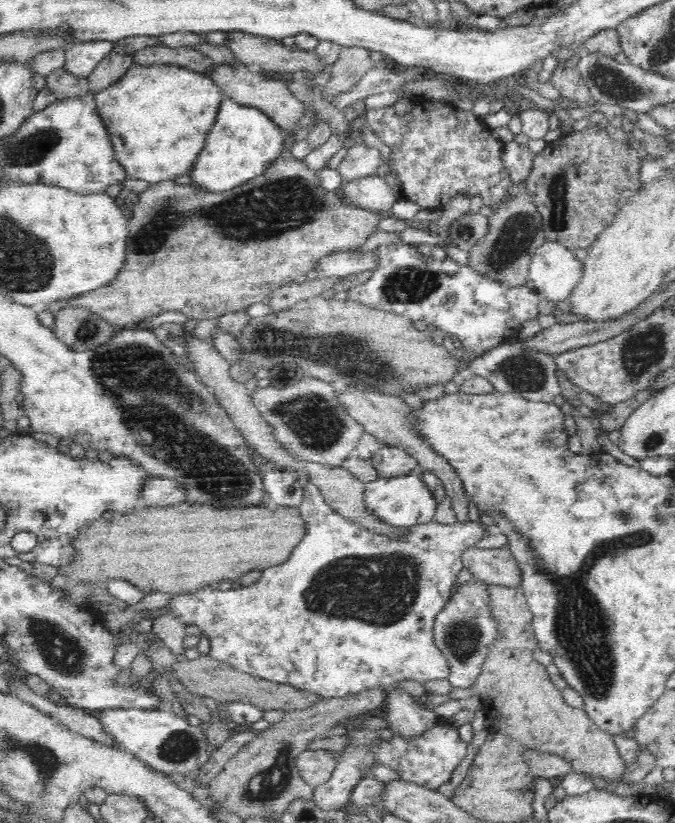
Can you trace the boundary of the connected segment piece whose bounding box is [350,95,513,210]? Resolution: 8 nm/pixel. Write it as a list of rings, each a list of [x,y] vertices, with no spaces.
[[[422,95],[413,98],[412,110],[398,115],[394,105],[389,107],[366,110],[364,118],[351,122],[351,130],[356,133],[362,125],[370,125],[376,135],[389,146],[392,151],[392,173],[402,180],[401,197],[428,210],[441,210],[454,196],[460,193],[470,198],[478,196],[487,206],[494,208],[498,203],[509,198],[508,189],[512,186],[508,171],[501,161],[503,142],[496,140],[492,131],[485,125],[484,119],[472,112],[458,112],[454,104],[432,100]]]

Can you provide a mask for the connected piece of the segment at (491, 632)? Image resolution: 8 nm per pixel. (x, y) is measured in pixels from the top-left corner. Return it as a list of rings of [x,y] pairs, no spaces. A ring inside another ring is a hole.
[[[472,578],[458,588],[436,616],[434,624],[434,641],[447,658],[450,674],[448,682],[452,688],[471,688],[481,674],[487,646],[495,639],[497,624],[489,618],[487,606],[489,594],[486,583]]]

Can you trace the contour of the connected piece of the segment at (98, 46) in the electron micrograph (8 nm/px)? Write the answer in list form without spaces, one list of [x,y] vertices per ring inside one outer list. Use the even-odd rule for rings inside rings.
[[[80,41],[65,49],[64,67],[74,76],[88,79],[92,71],[116,47],[114,41]]]

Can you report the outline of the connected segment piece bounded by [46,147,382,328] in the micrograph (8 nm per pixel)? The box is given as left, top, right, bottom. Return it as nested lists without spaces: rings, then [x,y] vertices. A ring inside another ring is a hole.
[[[287,147],[272,163],[272,166],[265,170],[264,174],[242,183],[242,186],[236,186],[232,190],[212,192],[205,190],[194,182],[187,186],[172,180],[152,184],[148,190],[139,196],[139,201],[133,209],[133,216],[128,220],[129,233],[125,242],[125,261],[116,278],[113,278],[112,282],[109,282],[106,286],[101,286],[78,297],[58,299],[48,303],[46,309],[54,314],[66,305],[80,305],[100,314],[100,317],[104,317],[104,320],[120,326],[120,328],[132,327],[133,324],[142,320],[147,321],[166,311],[180,311],[187,318],[192,318],[192,320],[197,320],[197,322],[200,322],[200,320],[212,320],[212,318],[226,314],[228,311],[244,310],[244,308],[248,308],[252,304],[264,302],[264,304],[268,305],[272,294],[276,290],[283,288],[284,284],[290,284],[296,278],[300,278],[300,276],[311,277],[312,275],[318,275],[317,265],[323,258],[330,256],[330,254],[336,254],[336,252],[358,252],[368,242],[368,236],[372,236],[372,234],[376,234],[380,230],[380,222],[382,222],[382,214],[379,214],[378,211],[350,205],[341,194],[341,188],[331,191],[325,190],[320,184],[318,171],[308,167],[304,159],[298,160],[298,158],[295,158],[289,147]],[[248,210],[256,212],[258,218],[262,218],[262,220],[248,220]]]

